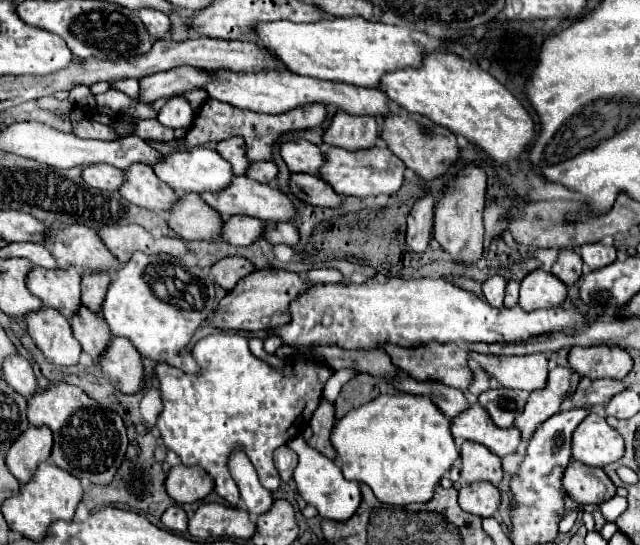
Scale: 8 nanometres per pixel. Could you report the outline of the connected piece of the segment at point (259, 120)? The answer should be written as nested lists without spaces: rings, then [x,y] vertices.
[[[206,99],[202,107],[198,109],[198,113],[194,115],[194,121],[188,127],[188,133],[182,141],[186,147],[198,147],[198,145],[208,145],[208,143],[220,143],[234,135],[242,135],[246,141],[246,155],[250,161],[270,161],[274,153],[274,143],[278,141],[280,135],[290,133],[290,131],[320,127],[326,121],[326,117],[328,117],[328,111],[320,103],[296,107],[282,115],[266,115],[266,113],[256,113],[250,109],[232,107],[230,103],[222,103],[216,99]]]

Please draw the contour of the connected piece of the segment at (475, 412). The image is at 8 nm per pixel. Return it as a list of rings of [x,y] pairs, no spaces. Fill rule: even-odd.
[[[480,403],[470,405],[450,421],[452,421],[450,429],[454,439],[482,443],[484,447],[488,447],[492,453],[500,457],[514,453],[520,443],[520,431],[516,431],[516,427],[510,427],[510,429],[496,427],[488,411]]]

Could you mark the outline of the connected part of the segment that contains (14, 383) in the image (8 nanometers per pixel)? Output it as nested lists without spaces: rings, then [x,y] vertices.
[[[14,355],[14,357],[8,357],[4,361],[4,379],[6,383],[20,395],[24,395],[26,399],[30,399],[32,395],[36,395],[40,391],[38,387],[38,379],[32,371],[32,365],[28,359],[20,357],[20,355]]]

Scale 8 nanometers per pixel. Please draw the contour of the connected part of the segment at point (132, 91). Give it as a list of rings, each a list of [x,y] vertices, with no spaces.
[[[120,79],[118,83],[114,83],[112,85],[114,89],[118,89],[118,91],[122,91],[122,93],[126,93],[128,97],[132,97],[132,99],[138,99],[140,97],[140,87],[138,87],[138,79]]]

